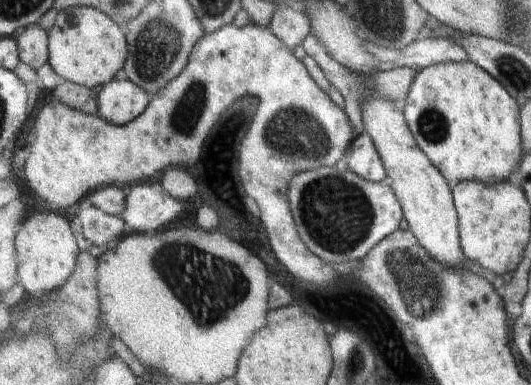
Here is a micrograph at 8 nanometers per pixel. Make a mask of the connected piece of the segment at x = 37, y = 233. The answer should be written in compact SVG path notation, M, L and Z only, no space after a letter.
M55 212L29 216L20 227L16 244L20 257L19 282L29 294L36 296L64 288L77 271L78 259L82 255L71 230L71 221Z

